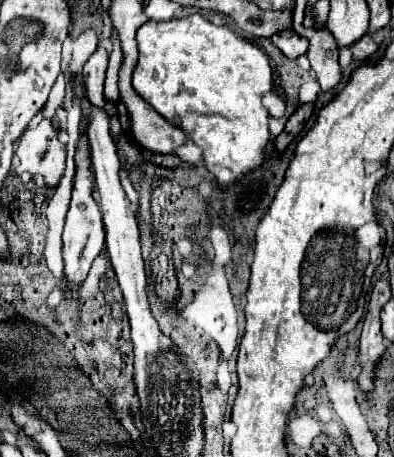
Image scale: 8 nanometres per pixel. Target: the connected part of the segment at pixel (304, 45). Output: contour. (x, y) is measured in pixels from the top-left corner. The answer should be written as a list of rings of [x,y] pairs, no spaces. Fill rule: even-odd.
[[[282,31],[272,37],[272,43],[288,57],[288,59],[298,59],[308,51],[308,39],[300,37],[296,31]]]

